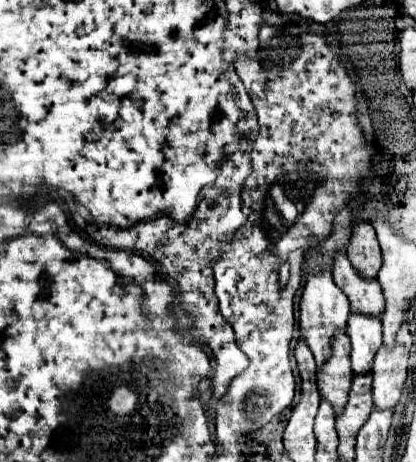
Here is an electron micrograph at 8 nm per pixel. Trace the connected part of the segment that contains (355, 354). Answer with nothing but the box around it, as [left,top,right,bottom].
[347,315,381,373]

